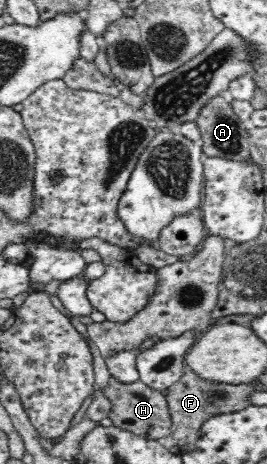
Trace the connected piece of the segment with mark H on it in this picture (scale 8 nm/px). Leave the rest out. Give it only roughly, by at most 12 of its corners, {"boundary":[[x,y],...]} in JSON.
{"boundary":[[111,377],[104,394],[117,427],[151,440],[169,436],[164,393]]}

